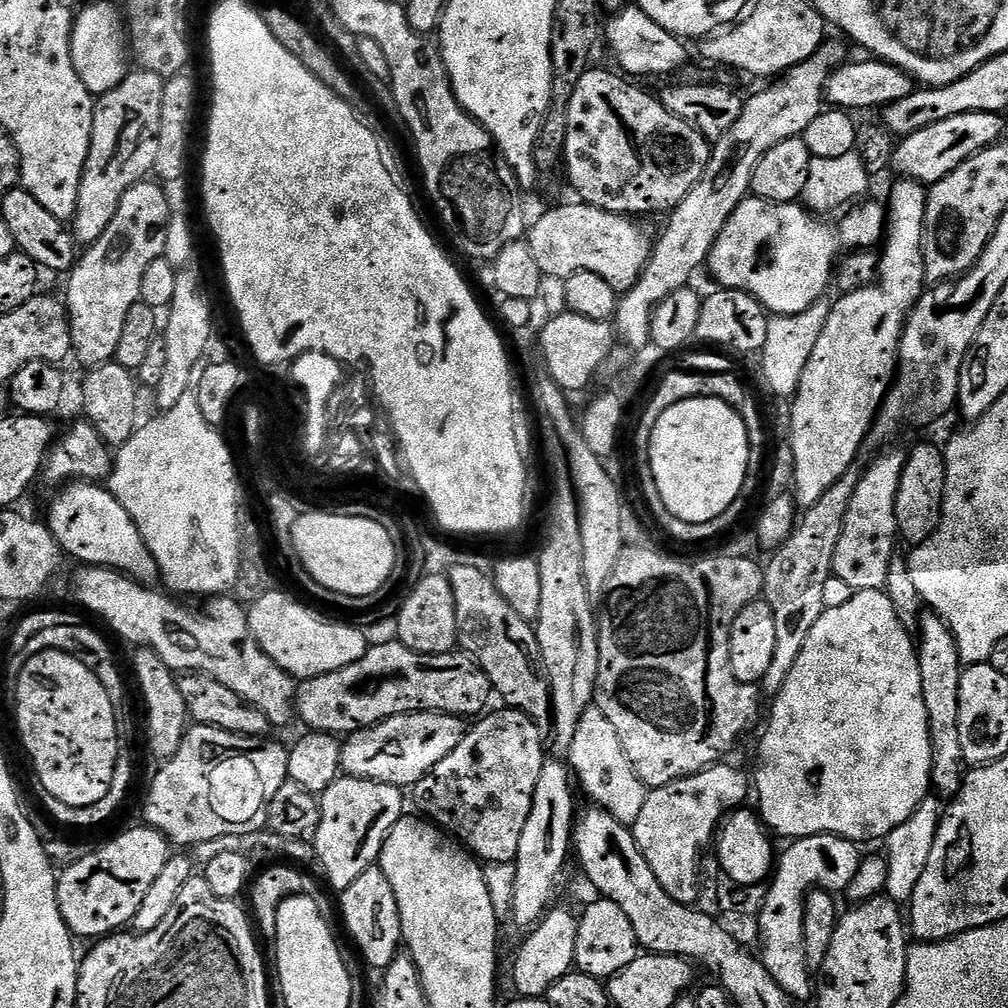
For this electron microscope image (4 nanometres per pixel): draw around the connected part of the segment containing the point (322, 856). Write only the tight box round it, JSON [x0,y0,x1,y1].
[314,774,405,890]

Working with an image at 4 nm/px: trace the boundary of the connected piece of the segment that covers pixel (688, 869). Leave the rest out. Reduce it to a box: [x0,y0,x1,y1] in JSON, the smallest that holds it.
[631,762,750,905]

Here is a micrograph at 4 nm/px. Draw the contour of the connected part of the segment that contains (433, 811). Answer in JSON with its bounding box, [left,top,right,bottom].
[414,706,546,865]

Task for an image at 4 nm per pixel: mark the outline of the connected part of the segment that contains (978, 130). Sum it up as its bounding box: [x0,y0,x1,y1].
[892,112,1005,185]

